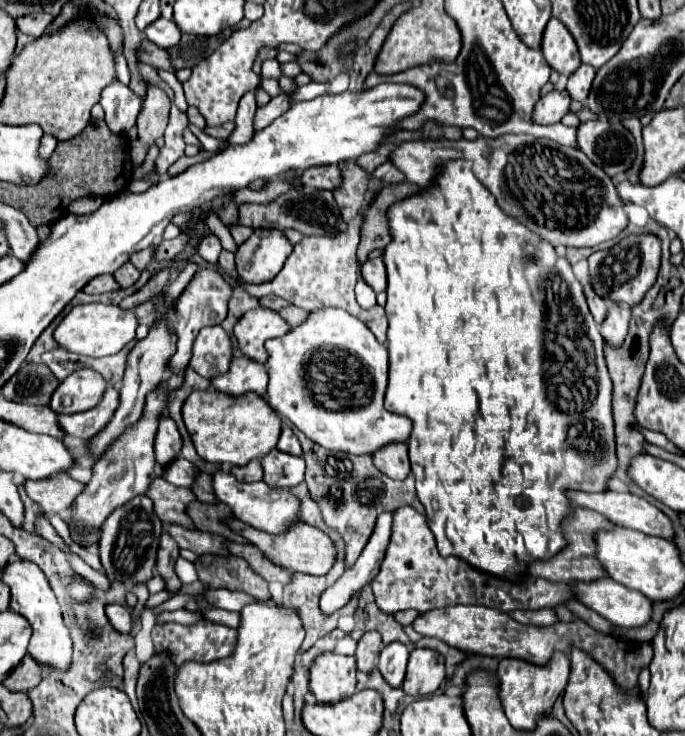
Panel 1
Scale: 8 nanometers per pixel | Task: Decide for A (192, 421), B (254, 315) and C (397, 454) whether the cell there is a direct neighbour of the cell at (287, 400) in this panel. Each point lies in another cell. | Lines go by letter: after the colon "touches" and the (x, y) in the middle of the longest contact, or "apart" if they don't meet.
A: touches (273, 410)
B: touches (271, 338)
C: touches (387, 444)

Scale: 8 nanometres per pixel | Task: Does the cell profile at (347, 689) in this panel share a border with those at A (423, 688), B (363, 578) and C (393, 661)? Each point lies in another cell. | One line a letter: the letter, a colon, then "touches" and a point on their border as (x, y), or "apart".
A: apart
B: apart
C: apart

